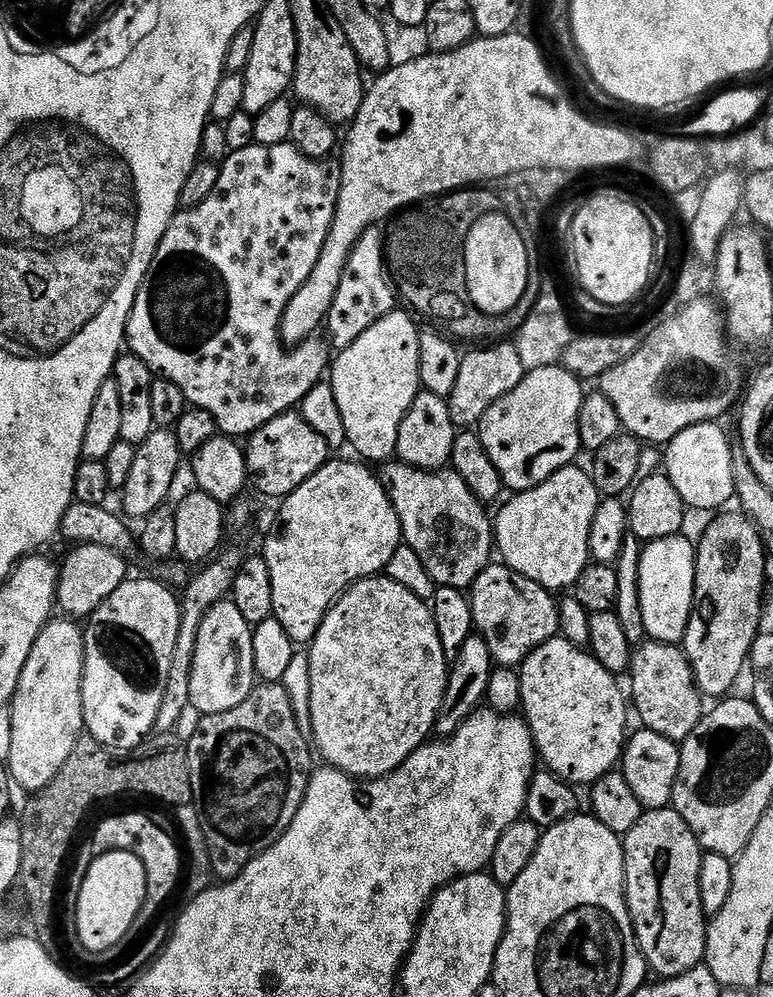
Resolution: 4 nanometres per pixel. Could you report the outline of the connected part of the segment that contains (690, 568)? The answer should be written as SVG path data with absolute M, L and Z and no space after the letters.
M681 534L678 536L671 536L670 538L658 538L643 545L644 553L640 556L640 616L644 619L644 628L649 633L647 634L651 639L657 640L659 644L674 644L679 645L683 641L688 623L692 617L692 603L696 597L696 544L693 543L687 535Z

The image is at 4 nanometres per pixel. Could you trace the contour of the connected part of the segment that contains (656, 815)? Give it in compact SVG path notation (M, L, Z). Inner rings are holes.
M667 806L652 811L645 811L640 821L627 833L622 836L624 846L624 895L628 898L628 913L632 919L632 928L636 932L636 942L639 944L644 961L648 963L649 969L656 972L657 977L669 978L682 975L692 968L696 968L702 963L704 951L706 950L706 938L708 937L708 920L704 916L704 896L700 893L700 871L704 868L705 853L700 844L696 841L695 834L686 826L686 822L676 813L675 807Z

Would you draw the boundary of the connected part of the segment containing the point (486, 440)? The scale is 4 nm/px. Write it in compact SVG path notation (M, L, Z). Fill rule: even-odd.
M563 366L551 368L533 368L525 371L522 382L510 390L486 414L478 425L478 433L489 462L498 470L503 487L509 493L525 492L534 486L542 486L546 478L550 478L558 470L569 467L576 455L582 452L579 436L579 412L586 397L585 385L580 377Z

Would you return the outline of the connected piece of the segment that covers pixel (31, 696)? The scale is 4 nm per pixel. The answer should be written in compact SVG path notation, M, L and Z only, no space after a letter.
M53 618L44 625L34 642L34 650L30 650L30 658L26 658L26 666L22 666L22 678L18 678L16 692L11 698L12 725L8 728L8 761L6 767L9 777L17 789L25 788L28 792L43 793L52 783L51 780L73 759L72 751L77 751L81 743L84 727L84 711L82 710L82 678L85 629L76 624L72 618L59 620Z

